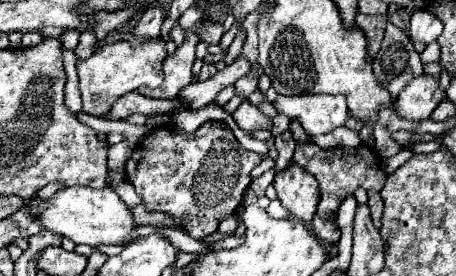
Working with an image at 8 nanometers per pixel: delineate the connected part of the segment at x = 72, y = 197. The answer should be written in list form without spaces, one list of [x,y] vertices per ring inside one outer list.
[[[68,187],[60,189],[52,199],[42,201],[32,209],[38,213],[44,229],[68,237],[74,243],[86,243],[90,247],[98,245],[128,245],[136,241],[136,221],[128,205],[112,191],[112,187],[90,189],[90,187]]]

